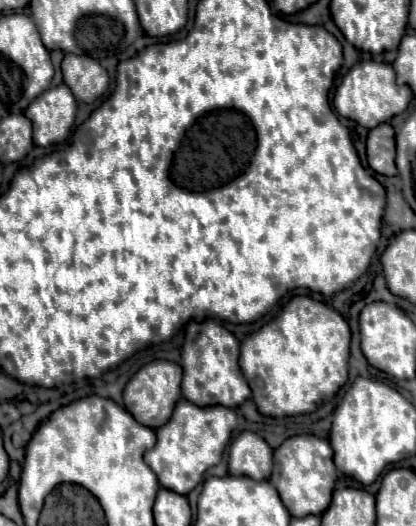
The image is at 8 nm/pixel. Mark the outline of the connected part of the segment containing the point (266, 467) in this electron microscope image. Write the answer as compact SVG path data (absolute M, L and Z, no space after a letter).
M241 432L229 448L229 474L267 480L271 476L273 450L255 432Z

